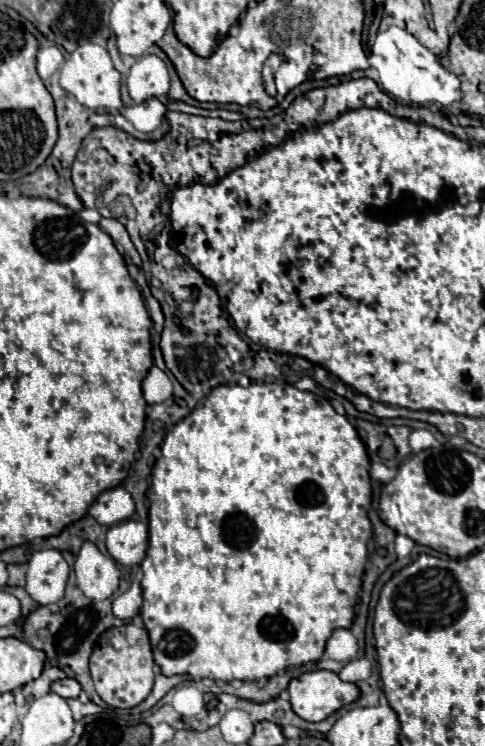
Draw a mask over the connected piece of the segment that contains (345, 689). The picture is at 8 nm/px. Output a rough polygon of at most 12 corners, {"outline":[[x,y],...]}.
{"outline":[[332,671],[290,681],[296,715],[322,721],[360,691]]}

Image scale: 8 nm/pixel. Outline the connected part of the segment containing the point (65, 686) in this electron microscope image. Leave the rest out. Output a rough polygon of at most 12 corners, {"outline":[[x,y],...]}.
{"outline":[[76,679],[52,683],[56,695],[68,699],[78,697],[82,687]]}

